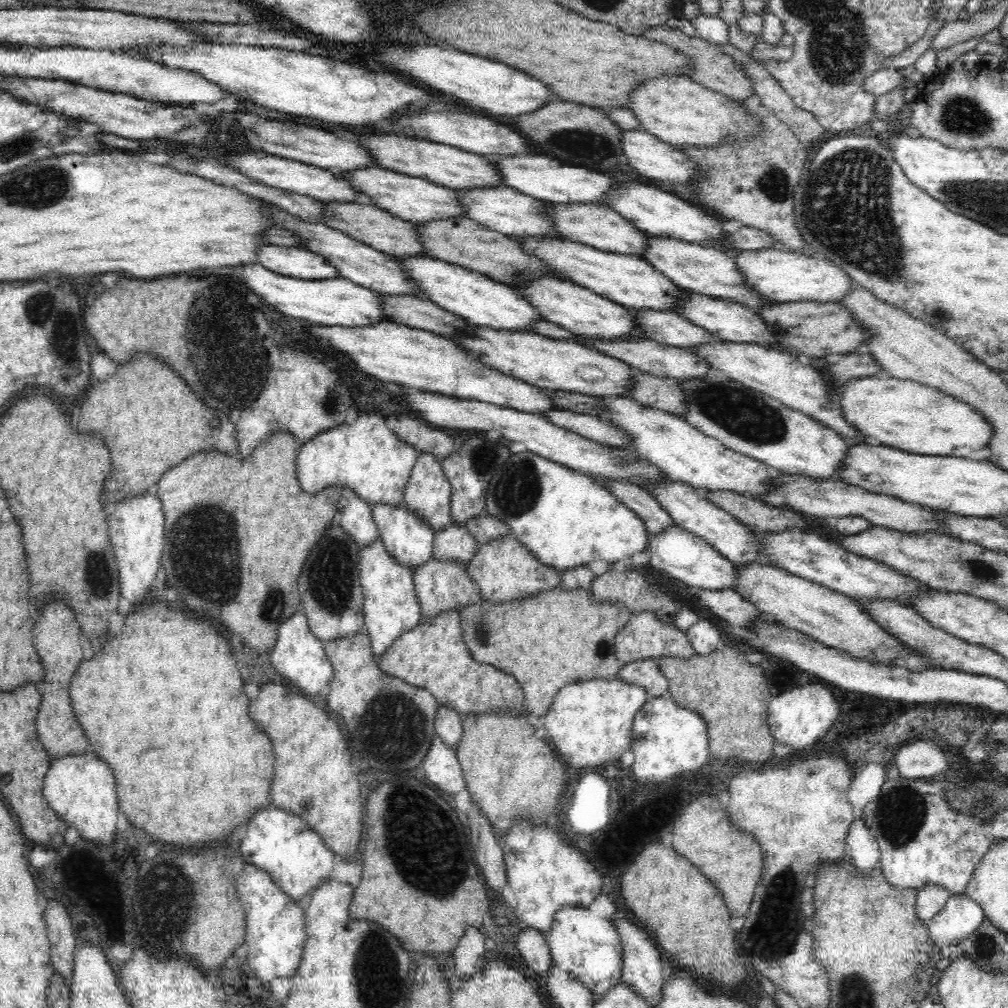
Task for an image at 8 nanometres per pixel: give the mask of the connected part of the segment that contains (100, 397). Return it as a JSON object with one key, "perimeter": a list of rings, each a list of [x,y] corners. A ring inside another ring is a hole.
{"perimeter":[[[148,353],[134,355],[128,364],[116,364],[108,376],[92,376],[88,388],[84,389],[80,428],[96,428],[100,436],[104,436],[104,444],[108,444],[112,460],[112,472],[104,482],[102,502],[108,504],[110,511],[113,504],[120,500],[131,499],[132,496],[145,495],[162,475],[172,469],[172,464],[180,464],[184,456],[195,455],[202,451],[220,451],[222,455],[240,456],[235,426],[224,412],[212,412],[192,389],[184,384],[170,366],[156,360],[156,356]]]}

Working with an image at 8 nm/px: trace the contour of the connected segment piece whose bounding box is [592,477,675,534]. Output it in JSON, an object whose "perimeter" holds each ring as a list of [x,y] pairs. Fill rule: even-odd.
{"perimeter":[[[592,477],[596,483],[602,485],[608,493],[616,496],[626,507],[636,512],[640,517],[648,534],[656,534],[668,526],[674,526],[672,517],[668,516],[666,511],[656,503],[656,499],[648,494],[648,491],[641,490],[634,484],[628,484],[626,481],[608,481],[600,477]]]}

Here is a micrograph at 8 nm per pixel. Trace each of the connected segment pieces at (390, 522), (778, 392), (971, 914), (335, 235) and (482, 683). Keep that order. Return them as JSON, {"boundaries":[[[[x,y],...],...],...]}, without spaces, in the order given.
{"boundaries":[[[[404,502],[396,507],[386,503],[376,503],[372,507],[372,520],[376,523],[379,538],[387,548],[388,555],[392,556],[392,559],[396,559],[396,563],[404,564],[404,567],[408,567],[410,571],[414,572],[415,568],[431,560],[435,534],[422,517],[416,515],[411,508],[406,507]]],[[[717,340],[714,343],[703,343],[698,347],[684,350],[707,362],[712,371],[722,372],[726,377],[778,400],[786,407],[822,422],[825,427],[831,428],[838,434],[858,438],[858,429],[848,424],[841,408],[836,404],[830,404],[830,388],[824,384],[822,376],[818,374],[818,370],[814,370],[812,363],[804,366],[804,361],[798,362],[798,358],[788,353],[749,343]]],[[[951,896],[928,926],[929,938],[938,948],[959,944],[985,919],[983,909],[964,896]]],[[[270,201],[263,202],[263,212],[272,229],[290,231],[296,237],[298,247],[324,257],[332,267],[338,269],[338,276],[379,294],[410,294],[420,297],[420,291],[414,281],[408,279],[406,273],[400,269],[400,264],[396,263],[396,259],[390,254],[373,249],[343,232],[327,227],[324,223],[308,222],[289,214]]],[[[454,609],[454,612],[440,613],[433,619],[421,619],[414,628],[402,633],[377,659],[380,671],[386,675],[398,677],[414,687],[426,689],[432,693],[438,706],[452,707],[462,717],[468,716],[468,714],[485,715],[504,707],[521,709],[521,706],[524,705],[524,693],[518,681],[512,675],[508,675],[508,672],[500,671],[500,668],[472,659],[472,655],[463,641],[460,613],[460,610]]]]}

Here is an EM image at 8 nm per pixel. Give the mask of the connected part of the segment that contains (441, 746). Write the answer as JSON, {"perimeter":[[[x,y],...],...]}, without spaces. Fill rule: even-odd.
{"perimeter":[[[436,734],[433,736],[430,752],[424,758],[424,772],[431,786],[450,796],[450,800],[465,789],[465,780],[456,751],[448,747]]]}

